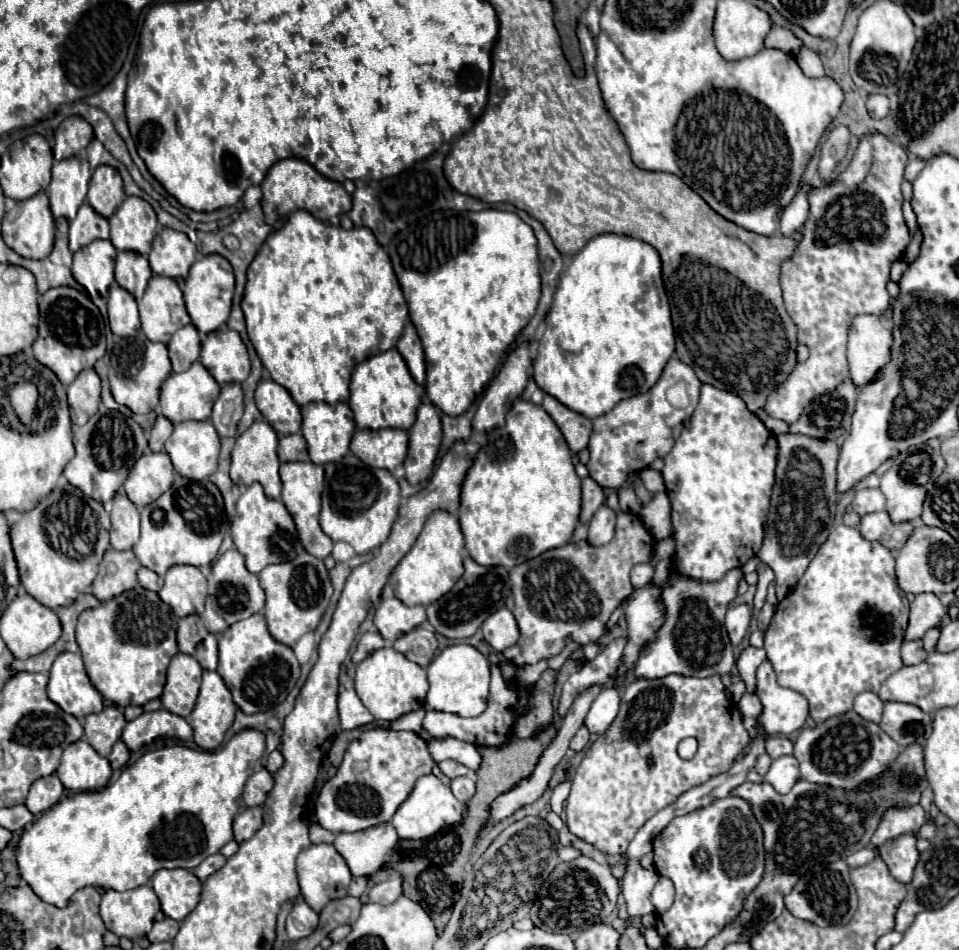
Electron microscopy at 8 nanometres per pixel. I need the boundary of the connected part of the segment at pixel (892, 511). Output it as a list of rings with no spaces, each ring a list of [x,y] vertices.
[[[898,461],[882,475],[880,491],[886,497],[886,511],[894,523],[914,521],[920,517],[926,489],[924,489],[924,485],[906,481],[900,475]]]

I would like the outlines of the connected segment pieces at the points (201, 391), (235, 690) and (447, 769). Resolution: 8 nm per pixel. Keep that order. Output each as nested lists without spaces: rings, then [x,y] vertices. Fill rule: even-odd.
[[[196,361],[188,371],[184,373],[172,373],[162,389],[160,389],[160,407],[162,415],[170,423],[182,423],[182,421],[204,421],[210,417],[212,405],[220,393],[220,385],[214,381],[214,377],[204,369],[200,361]]]
[[[254,613],[252,617],[242,619],[230,625],[226,631],[222,631],[218,639],[218,649],[218,673],[230,689],[234,703],[246,715],[270,711],[276,705],[280,705],[300,677],[300,663],[294,651],[288,645],[278,643],[268,633],[266,619],[262,613]]]
[[[446,759],[446,761],[438,763],[438,767],[440,767],[440,771],[442,771],[446,777],[450,777],[450,779],[472,773],[466,765],[462,765],[462,763],[458,763],[458,761],[452,761],[452,759]]]

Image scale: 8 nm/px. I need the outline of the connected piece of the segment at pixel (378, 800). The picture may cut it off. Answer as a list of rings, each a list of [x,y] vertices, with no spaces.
[[[382,727],[364,731],[348,745],[336,775],[320,789],[314,811],[318,825],[332,833],[356,833],[390,823],[396,809],[408,799],[408,793],[412,793],[412,785],[420,777],[430,775],[434,765],[436,761],[432,761],[428,753],[428,743],[412,731]]]

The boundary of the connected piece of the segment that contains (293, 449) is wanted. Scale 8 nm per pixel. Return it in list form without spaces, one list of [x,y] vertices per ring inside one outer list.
[[[300,433],[280,437],[278,457],[280,457],[282,463],[288,463],[288,461],[310,461],[308,459],[308,451],[306,451],[306,439]]]

